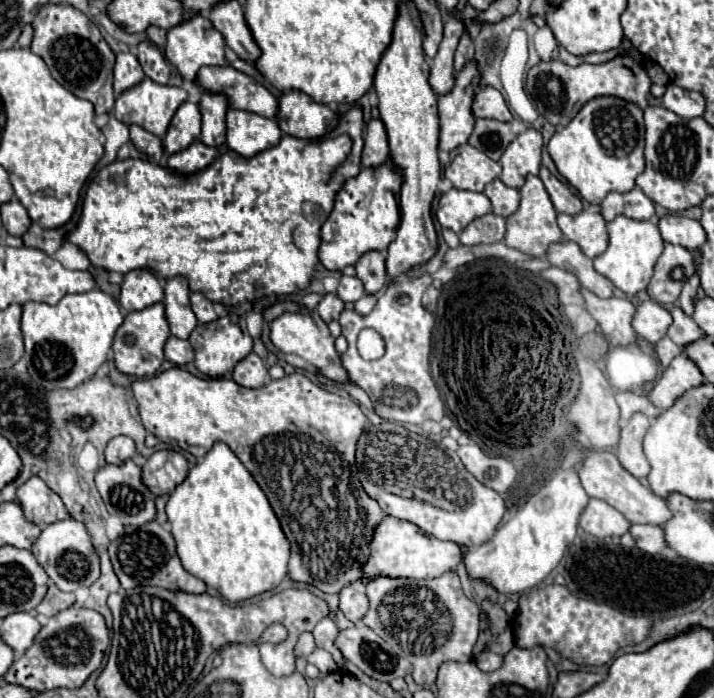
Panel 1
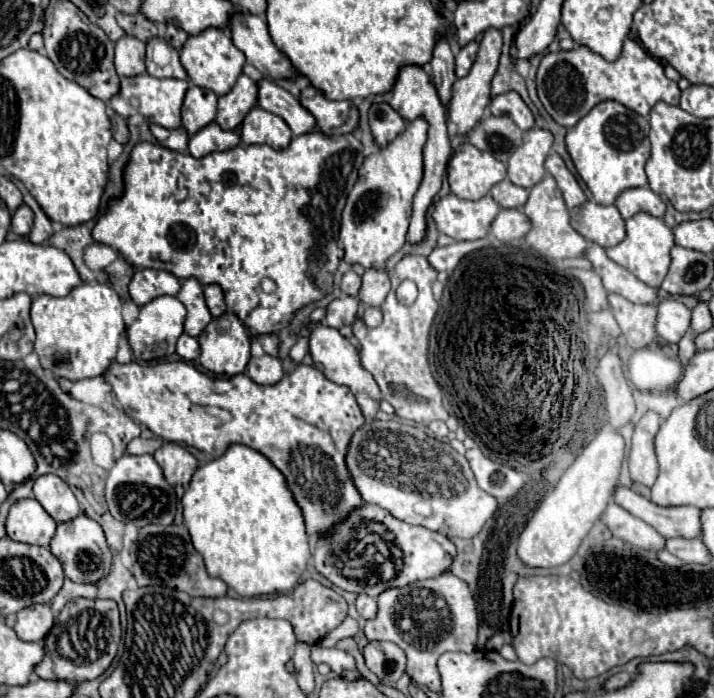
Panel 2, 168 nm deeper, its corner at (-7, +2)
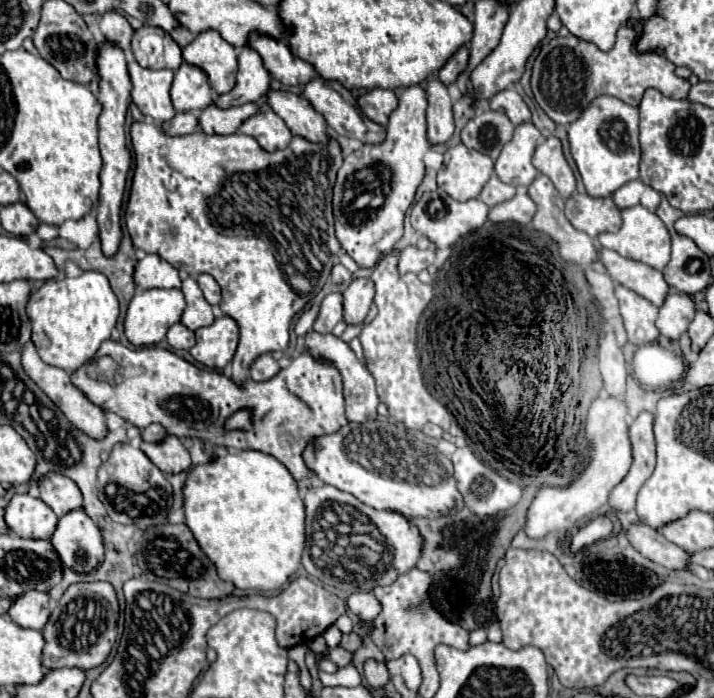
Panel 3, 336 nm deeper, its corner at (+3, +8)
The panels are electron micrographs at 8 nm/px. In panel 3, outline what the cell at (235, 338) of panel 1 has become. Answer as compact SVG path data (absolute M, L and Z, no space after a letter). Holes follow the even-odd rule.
M220 317L210 327L196 331L196 345L190 349L190 355L210 367L222 369L232 361L238 345L238 325L232 317Z

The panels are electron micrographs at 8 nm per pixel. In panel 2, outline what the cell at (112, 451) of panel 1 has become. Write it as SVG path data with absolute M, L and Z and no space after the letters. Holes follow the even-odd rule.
M136 437L136 439L132 439L132 443L128 443L126 453L128 455L144 455L144 453L150 453L152 455L160 445L162 445L162 441L158 441L158 439Z

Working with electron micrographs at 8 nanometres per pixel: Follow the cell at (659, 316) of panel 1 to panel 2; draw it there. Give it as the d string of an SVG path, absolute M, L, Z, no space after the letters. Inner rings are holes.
M664 299L658 303L658 317L656 317L656 333L666 343L678 343L680 337L688 331L690 325L690 309L676 301Z

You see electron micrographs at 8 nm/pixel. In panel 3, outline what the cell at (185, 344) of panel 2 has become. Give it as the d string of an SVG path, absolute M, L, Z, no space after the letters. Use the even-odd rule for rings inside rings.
M176 323L168 329L168 343L174 349L190 349L196 343L194 331L186 329L182 323Z

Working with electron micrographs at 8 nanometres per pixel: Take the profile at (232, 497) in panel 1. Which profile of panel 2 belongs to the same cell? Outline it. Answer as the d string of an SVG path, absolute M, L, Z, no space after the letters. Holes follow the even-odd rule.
M230 445L224 455L220 455L218 459L202 465L196 469L184 497L182 497L182 509L184 509L184 525L192 537L192 545L196 547L196 551L202 555L204 565L208 575L222 579L230 589L234 589L240 597L258 597L258 595L268 595L268 593L288 593L296 587L298 579L302 577L304 569L306 569L306 561L310 557L310 543L308 543L308 535L304 531L304 519L302 519L302 511L296 505L296 501L292 499L292 493L286 487L286 479L284 475L258 451L246 447L246 445Z

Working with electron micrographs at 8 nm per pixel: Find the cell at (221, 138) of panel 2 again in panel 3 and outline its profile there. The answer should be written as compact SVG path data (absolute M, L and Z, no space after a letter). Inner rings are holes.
M212 103L200 111L198 121L200 121L200 129L208 135L212 133L230 135L230 133L236 133L238 127L258 111L260 107L256 103L244 103L244 105L230 107L230 109L222 109L216 103Z

